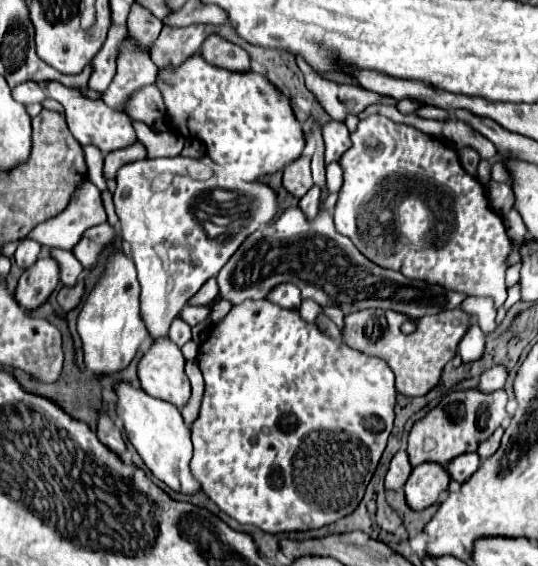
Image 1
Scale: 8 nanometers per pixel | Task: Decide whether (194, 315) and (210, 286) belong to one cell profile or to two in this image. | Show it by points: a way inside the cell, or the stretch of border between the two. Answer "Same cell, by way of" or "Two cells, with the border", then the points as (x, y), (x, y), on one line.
Two cells, with the border (188, 304), (194, 306), (208, 306), (208, 304), (212, 303), (212, 300), (215, 300), (215, 297), (219, 294)

